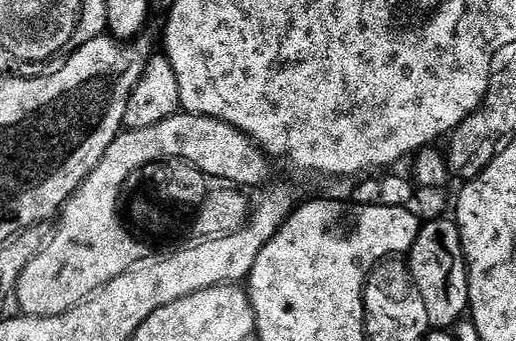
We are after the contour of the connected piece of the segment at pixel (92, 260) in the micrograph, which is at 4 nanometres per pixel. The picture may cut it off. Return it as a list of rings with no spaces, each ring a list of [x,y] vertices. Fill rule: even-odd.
[[[88,179],[76,190],[74,196],[66,202],[60,218],[62,222],[58,230],[52,233],[47,240],[45,248],[38,253],[38,257],[24,267],[24,271],[18,280],[16,298],[23,314],[28,317],[63,317],[70,309],[75,309],[83,301],[89,301],[99,291],[111,285],[120,275],[127,271],[125,264],[114,261],[114,253],[127,252],[126,229],[122,226],[122,217],[118,214],[118,200],[122,193],[118,189],[106,189],[102,181],[94,182]]]

